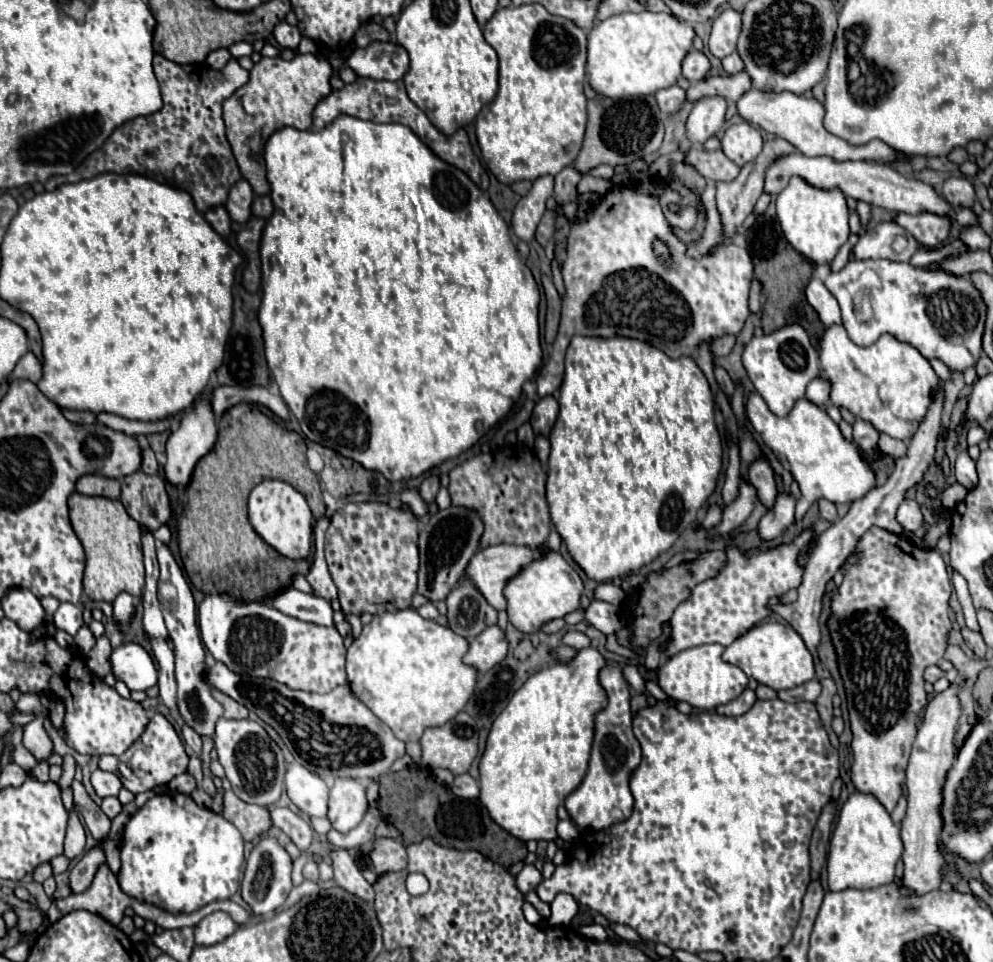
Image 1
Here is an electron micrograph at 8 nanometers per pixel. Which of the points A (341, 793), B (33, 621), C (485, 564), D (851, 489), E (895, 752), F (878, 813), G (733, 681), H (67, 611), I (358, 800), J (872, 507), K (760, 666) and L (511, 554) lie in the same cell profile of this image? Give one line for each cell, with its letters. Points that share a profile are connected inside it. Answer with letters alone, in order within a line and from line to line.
A I
B
C L
D
E
F
G
H
J
K

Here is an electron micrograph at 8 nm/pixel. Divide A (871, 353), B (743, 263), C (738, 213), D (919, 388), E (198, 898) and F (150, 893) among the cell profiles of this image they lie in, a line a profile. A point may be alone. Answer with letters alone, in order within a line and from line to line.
A D
B
C
E F

